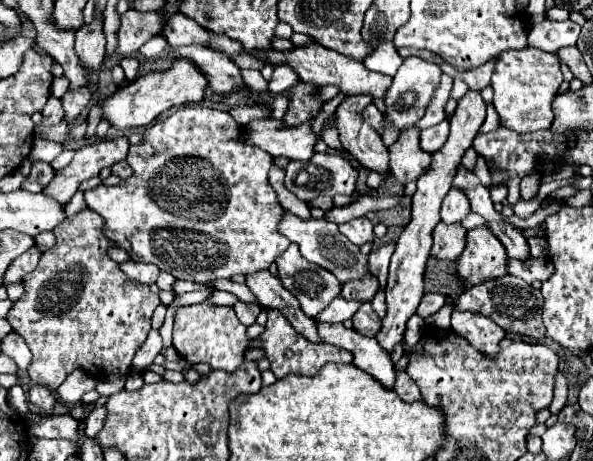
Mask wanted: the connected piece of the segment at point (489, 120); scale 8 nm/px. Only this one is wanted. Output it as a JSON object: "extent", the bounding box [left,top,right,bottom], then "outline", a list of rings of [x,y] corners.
{"extent":[479,104,499,134],"outline":[[[489,104],[489,106],[487,106],[487,118],[485,118],[483,126],[479,128],[479,134],[487,134],[487,132],[497,130],[497,128],[499,128],[499,118],[497,118],[497,114],[495,114],[495,110],[493,110],[493,104]]]}

